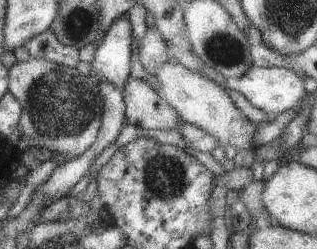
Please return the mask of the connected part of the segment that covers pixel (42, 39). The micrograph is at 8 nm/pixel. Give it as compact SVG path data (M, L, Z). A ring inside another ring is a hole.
M50 28L35 34L23 46L31 58L49 60L63 67L76 68L80 62L79 49L62 44Z

